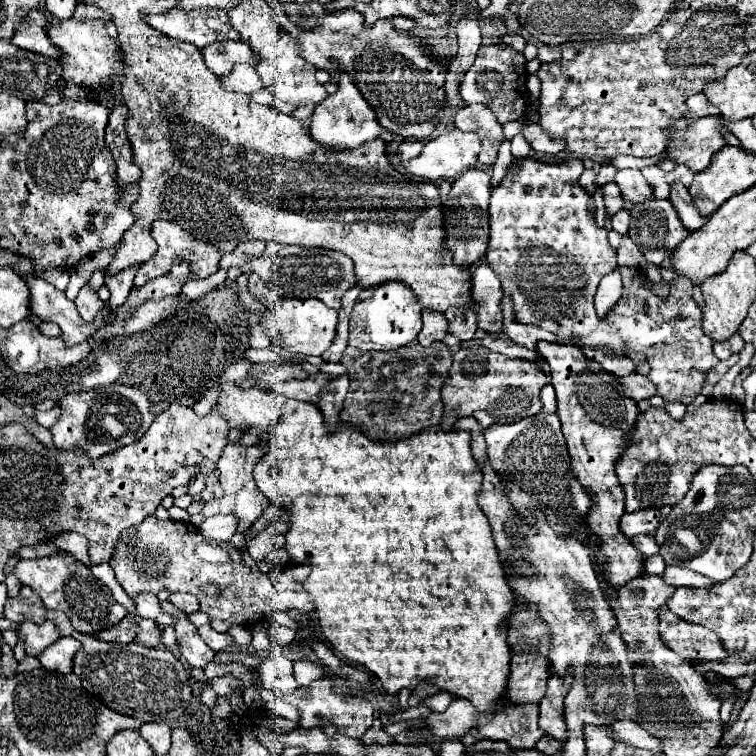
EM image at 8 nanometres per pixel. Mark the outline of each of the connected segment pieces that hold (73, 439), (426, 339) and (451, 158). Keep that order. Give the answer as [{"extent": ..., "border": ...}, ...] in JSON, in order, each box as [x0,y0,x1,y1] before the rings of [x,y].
[{"extent":[51,385,157,459],"border":[[[107,385],[97,387],[95,391],[69,393],[61,401],[59,421],[51,427],[53,441],[59,449],[81,447],[91,459],[101,457],[119,447],[139,441],[139,437],[157,417],[157,413],[153,413],[153,407],[155,403],[141,389],[129,385]]]},{"extent":[417,309,447,347],"border":[[[423,309],[423,329],[417,335],[417,341],[423,347],[429,347],[433,341],[443,341],[443,337],[447,335],[447,319],[441,311],[431,311],[431,309]]]},{"extent":[403,129,481,181],"border":[[[451,129],[425,143],[421,155],[417,159],[403,161],[403,165],[411,175],[425,181],[449,179],[465,173],[467,169],[473,169],[479,149],[481,141],[477,133]]]}]

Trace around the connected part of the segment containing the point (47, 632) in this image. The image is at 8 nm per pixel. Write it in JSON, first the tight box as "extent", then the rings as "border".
{"extent":[17,621,61,657],"border":[[[23,621],[17,635],[25,643],[27,655],[33,655],[33,657],[39,657],[49,645],[53,645],[61,637],[57,631],[57,625],[53,621],[45,621],[43,625]]]}

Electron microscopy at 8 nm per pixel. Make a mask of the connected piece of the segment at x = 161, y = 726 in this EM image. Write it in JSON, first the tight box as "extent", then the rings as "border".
{"extent":[139,723,171,755],"border":[[[145,723],[139,729],[141,737],[153,747],[155,755],[165,755],[171,747],[171,729],[165,723]]]}

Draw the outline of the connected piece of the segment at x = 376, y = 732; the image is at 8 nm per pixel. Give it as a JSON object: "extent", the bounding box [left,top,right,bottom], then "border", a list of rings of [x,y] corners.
{"extent":[359,719,395,747],"border":[[[375,719],[371,729],[367,729],[361,737],[359,737],[361,743],[365,743],[367,747],[373,747],[373,745],[389,745],[389,743],[395,743],[391,735],[385,733],[383,725],[381,725],[381,719]]]}

